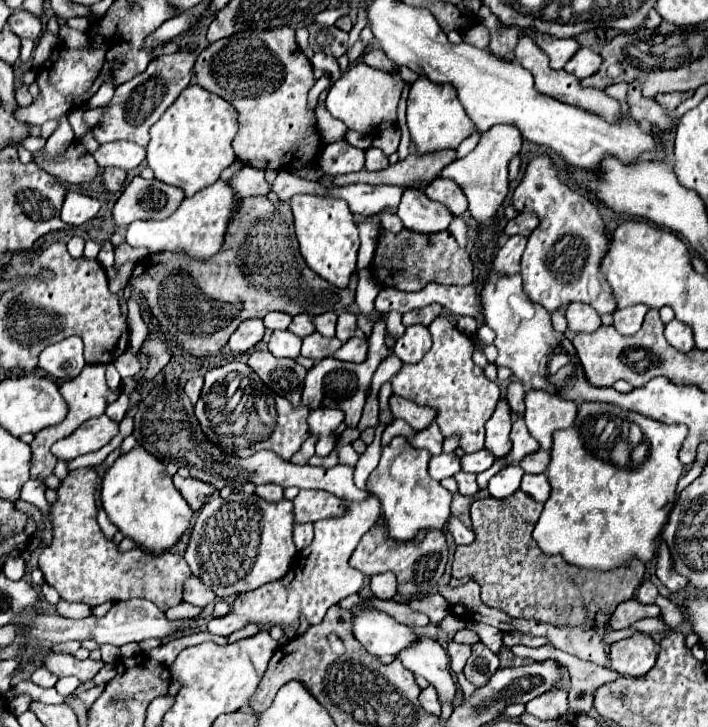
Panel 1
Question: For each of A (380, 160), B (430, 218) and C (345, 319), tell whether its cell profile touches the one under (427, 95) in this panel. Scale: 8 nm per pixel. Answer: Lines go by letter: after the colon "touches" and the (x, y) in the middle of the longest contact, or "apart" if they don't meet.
A: apart
B: apart
C: apart

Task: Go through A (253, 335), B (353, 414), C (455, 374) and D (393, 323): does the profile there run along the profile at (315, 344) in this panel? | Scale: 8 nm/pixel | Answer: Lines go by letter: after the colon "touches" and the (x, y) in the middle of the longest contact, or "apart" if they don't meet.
A: apart
B: touches (323, 358)
C: apart
D: apart

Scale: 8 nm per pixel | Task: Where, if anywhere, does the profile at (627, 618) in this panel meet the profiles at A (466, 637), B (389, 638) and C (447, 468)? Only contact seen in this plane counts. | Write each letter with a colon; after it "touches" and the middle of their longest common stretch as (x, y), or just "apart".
A: apart
B: apart
C: apart

